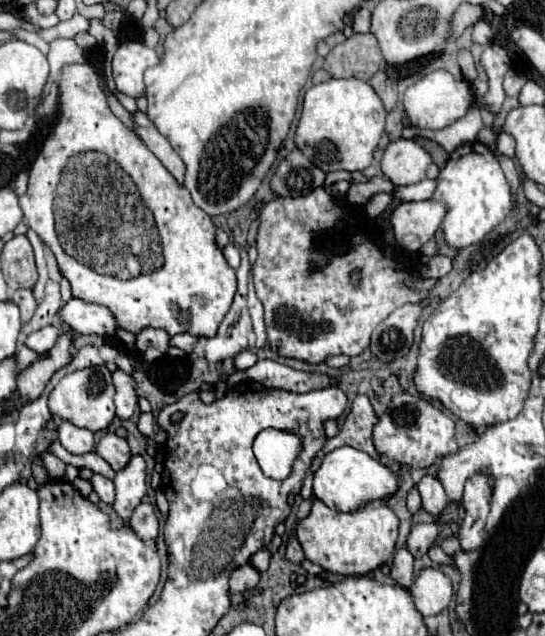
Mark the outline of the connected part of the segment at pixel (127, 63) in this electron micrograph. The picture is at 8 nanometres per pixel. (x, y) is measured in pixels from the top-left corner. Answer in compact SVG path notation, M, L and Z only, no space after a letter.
M127 41L119 45L119 49L113 55L115 89L129 97L145 95L143 73L147 67L153 67L159 61L161 59L155 53L155 49L143 45L141 41Z

